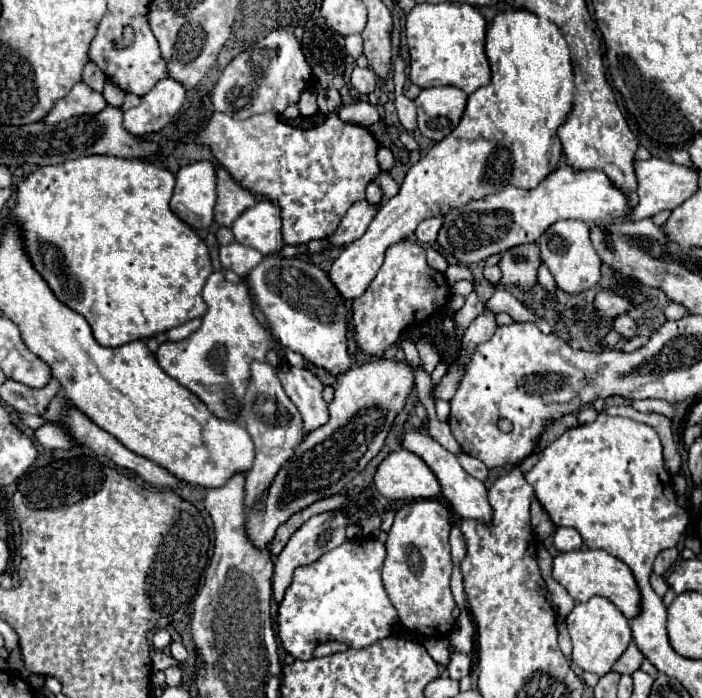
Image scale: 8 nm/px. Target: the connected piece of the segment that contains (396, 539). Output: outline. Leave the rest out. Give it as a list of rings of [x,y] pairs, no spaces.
[[[419,499],[403,505],[393,521],[387,539],[387,557],[383,565],[383,585],[395,605],[401,623],[425,637],[445,637],[453,629],[455,601],[449,589],[451,515],[437,499]]]

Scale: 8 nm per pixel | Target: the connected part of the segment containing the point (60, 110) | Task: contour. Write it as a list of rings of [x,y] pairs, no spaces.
[[[77,83],[67,97],[63,97],[55,103],[55,107],[41,119],[41,123],[57,125],[57,123],[67,121],[69,117],[75,117],[75,115],[99,113],[105,105],[107,103],[101,93],[89,89],[85,83]]]

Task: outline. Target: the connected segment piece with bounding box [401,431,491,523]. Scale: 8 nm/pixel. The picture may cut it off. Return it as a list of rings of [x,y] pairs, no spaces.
[[[405,431],[401,435],[401,445],[403,449],[419,455],[427,467],[435,473],[439,485],[441,485],[441,495],[451,503],[451,507],[455,509],[455,513],[463,519],[477,519],[483,523],[491,521],[491,507],[487,501],[487,489],[483,485],[483,481],[471,477],[457,461],[457,457],[453,453],[449,453],[447,449],[443,449],[431,435],[425,435],[421,431]]]

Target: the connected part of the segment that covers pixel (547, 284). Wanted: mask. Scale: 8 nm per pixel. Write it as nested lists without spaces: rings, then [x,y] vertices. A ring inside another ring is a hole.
[[[542,262],[539,265],[539,271],[537,271],[537,279],[539,279],[539,283],[549,291],[549,293],[553,293],[553,289],[555,289],[555,279],[553,279],[553,275],[551,275],[551,271],[549,271],[549,267]]]

